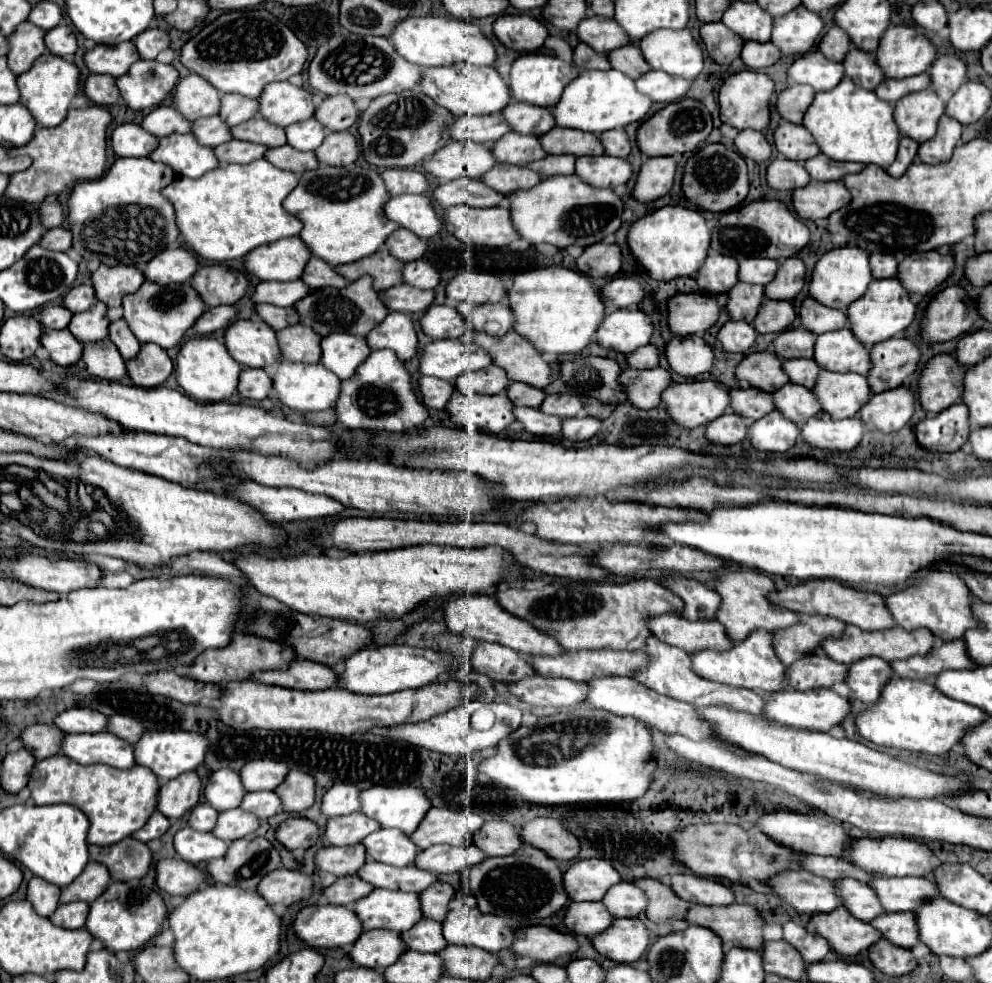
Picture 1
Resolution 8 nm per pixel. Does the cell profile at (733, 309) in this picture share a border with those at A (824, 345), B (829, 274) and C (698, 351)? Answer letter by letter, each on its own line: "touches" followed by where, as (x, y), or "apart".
A: apart
B: apart
C: apart

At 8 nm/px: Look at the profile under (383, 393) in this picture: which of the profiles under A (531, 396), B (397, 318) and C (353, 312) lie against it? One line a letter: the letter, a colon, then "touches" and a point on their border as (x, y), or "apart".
A: apart
B: touches (393, 352)
C: apart

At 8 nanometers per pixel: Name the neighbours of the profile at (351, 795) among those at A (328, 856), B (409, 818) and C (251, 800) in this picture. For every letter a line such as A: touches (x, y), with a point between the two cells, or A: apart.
A: apart
B: touches (359, 800)
C: apart

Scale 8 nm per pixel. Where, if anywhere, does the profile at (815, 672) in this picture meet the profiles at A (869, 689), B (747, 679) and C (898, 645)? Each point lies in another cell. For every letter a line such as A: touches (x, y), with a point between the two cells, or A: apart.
A: touches (847, 673)
B: touches (785, 677)
C: touches (832, 658)

